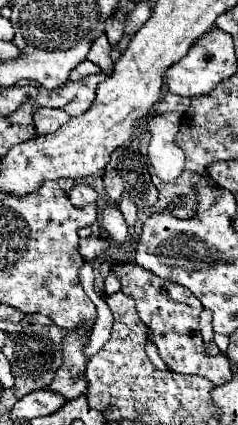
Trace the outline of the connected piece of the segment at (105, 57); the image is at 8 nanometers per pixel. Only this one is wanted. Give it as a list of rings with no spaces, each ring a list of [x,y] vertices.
[[[100,35],[100,37],[96,39],[96,43],[92,43],[92,47],[90,47],[90,51],[88,51],[86,57],[88,57],[92,63],[100,65],[104,75],[112,75],[114,65],[112,65],[112,61],[110,61],[110,43],[108,43],[106,35]]]

